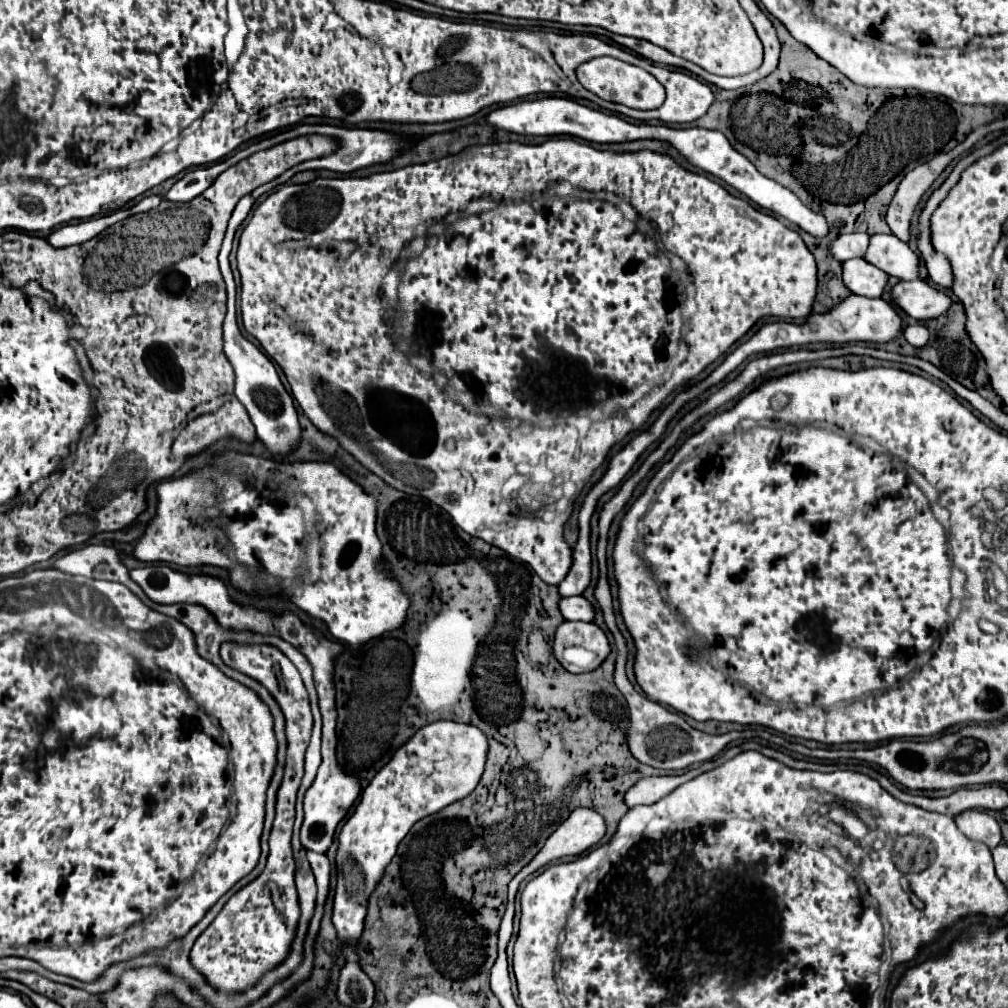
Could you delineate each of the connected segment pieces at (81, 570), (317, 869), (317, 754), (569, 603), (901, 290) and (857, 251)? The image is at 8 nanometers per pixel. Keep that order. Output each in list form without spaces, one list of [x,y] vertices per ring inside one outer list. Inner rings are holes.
[[[85,545],[81,549],[75,549],[67,553],[65,557],[57,559],[53,563],[55,569],[61,569],[69,575],[83,575],[91,579],[105,579],[105,581],[117,581],[129,587],[141,601],[147,601],[145,591],[129,577],[129,569],[119,557],[119,551],[111,545]]]
[[[307,851],[307,859],[311,863],[311,869],[315,873],[317,887],[319,887],[315,917],[321,921],[323,919],[323,911],[325,911],[325,901],[327,901],[327,889],[329,889],[329,881],[331,881],[331,863],[329,863],[327,855],[311,853],[311,851]]]
[[[313,705],[313,717],[315,717],[315,725],[313,725],[311,743],[309,743],[307,755],[305,755],[305,777],[303,777],[303,783],[301,783],[301,789],[299,789],[299,797],[297,797],[297,817],[303,817],[301,815],[303,795],[311,787],[311,779],[315,779],[317,769],[321,765],[321,713],[319,713],[317,705]]]
[[[563,597],[559,601],[559,609],[565,619],[569,621],[593,621],[595,607],[585,597]]]
[[[899,281],[893,289],[893,303],[897,303],[907,315],[919,321],[939,317],[951,307],[951,297],[939,289],[933,289],[925,281]]]
[[[851,233],[851,235],[839,235],[831,243],[831,253],[839,261],[847,261],[853,257],[865,257],[867,247],[869,247],[869,235],[867,233]]]

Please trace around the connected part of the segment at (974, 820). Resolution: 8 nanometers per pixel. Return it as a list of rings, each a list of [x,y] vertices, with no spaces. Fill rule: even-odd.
[[[967,810],[955,817],[961,833],[973,841],[981,841],[994,849],[1002,841],[1002,833],[998,822],[987,811]]]

